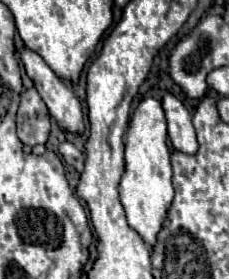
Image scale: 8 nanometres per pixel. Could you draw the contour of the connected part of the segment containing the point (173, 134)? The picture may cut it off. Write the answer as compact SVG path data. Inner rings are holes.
M169 92L163 96L161 104L163 104L165 118L167 118L167 132L173 142L173 148L179 152L187 152L187 154L195 152L199 144L195 140L195 128L191 124L189 110L183 106L179 98L175 98Z

